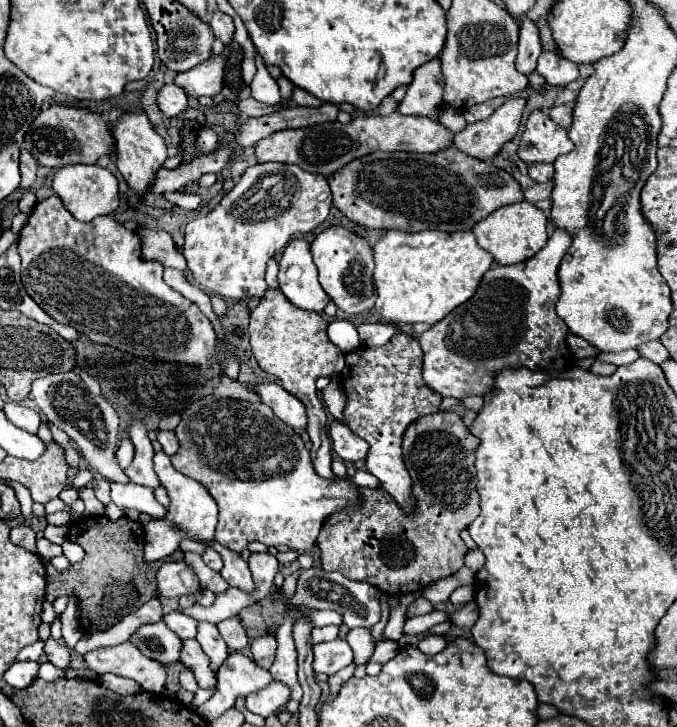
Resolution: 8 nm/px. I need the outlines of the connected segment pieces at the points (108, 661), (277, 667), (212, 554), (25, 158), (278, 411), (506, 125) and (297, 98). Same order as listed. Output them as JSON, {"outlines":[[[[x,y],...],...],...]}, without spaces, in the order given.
{"outlines":[[[[121,643],[115,647],[99,647],[83,655],[87,669],[95,673],[115,673],[137,681],[145,691],[161,693],[165,685],[165,665],[155,659],[147,659],[135,645]]],[[[285,605],[285,611],[283,611],[285,619],[283,619],[281,627],[275,633],[275,637],[277,637],[277,653],[275,653],[275,661],[273,661],[273,665],[269,669],[269,673],[273,675],[275,681],[289,687],[291,699],[300,702],[303,691],[297,677],[298,664],[292,635],[293,621],[289,617],[291,609],[293,609],[293,605]]],[[[207,549],[207,551],[203,553],[203,561],[205,561],[205,565],[209,565],[213,571],[219,571],[219,569],[223,567],[223,559],[221,559],[221,555],[219,555],[215,549]]],[[[21,151],[19,169],[21,169],[21,185],[19,185],[19,189],[29,189],[33,185],[33,181],[35,181],[35,173],[37,173],[37,161],[29,151]]],[[[263,383],[263,385],[255,385],[251,387],[253,393],[259,395],[259,399],[273,409],[273,413],[289,427],[293,429],[305,429],[307,423],[307,413],[305,407],[301,405],[301,401],[297,397],[293,397],[291,393],[287,393],[281,385],[277,383]]],[[[511,99],[503,103],[489,119],[467,125],[461,133],[453,137],[453,145],[481,161],[495,157],[501,147],[515,137],[521,123],[521,113],[525,99]]],[[[299,87],[293,89],[293,97],[291,99],[295,101],[295,105],[307,105],[307,107],[319,107],[321,105],[321,101],[317,97],[313,97],[311,93],[307,93],[307,91],[299,89]]]]}

